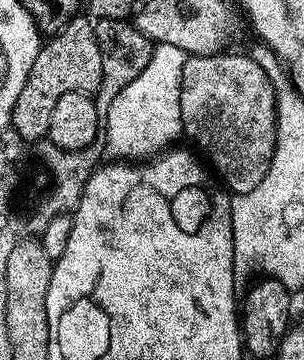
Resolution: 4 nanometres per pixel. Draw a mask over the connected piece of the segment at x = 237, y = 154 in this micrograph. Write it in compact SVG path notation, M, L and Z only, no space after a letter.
M230 51L211 56L188 56L181 71L181 123L186 140L191 140L196 150L203 149L202 156L209 165L211 160L210 168L232 194L253 191L253 187L265 179L275 150L275 87L251 56L243 54L242 57Z

